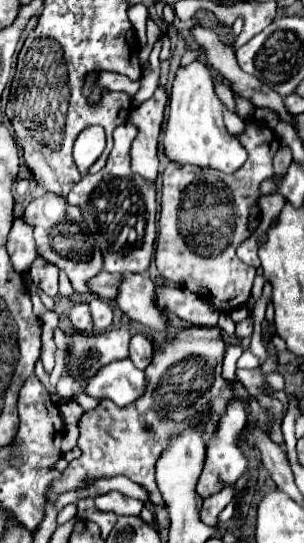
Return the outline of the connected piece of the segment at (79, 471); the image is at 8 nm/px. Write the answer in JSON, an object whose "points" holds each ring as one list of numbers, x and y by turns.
{"points":[[187,326,163,342,153,342,153,360,145,368,147,386,143,396,123,408,117,408,109,400,101,400,97,408,83,412,79,420,81,434,77,440,81,456,69,462,69,468,63,470,63,478,55,488,59,492,67,492,81,488,83,480,95,482,99,478,127,476,147,490,153,506,165,508,165,500,155,480,155,462,165,452,169,436,201,424,201,416,209,414,209,420,205,422,207,426,203,424,203,442,207,448,209,440,217,432,219,418,225,414,229,400,239,398,243,404,249,402,249,392,239,380,229,382,223,378,223,354,225,342,219,328]]}

